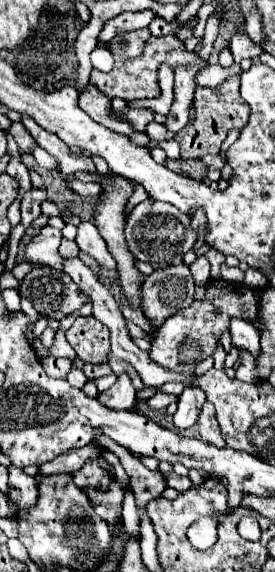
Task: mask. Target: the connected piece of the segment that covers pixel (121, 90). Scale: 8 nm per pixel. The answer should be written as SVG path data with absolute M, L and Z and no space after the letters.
M163 35L163 37L149 37L145 43L145 51L143 55L139 55L137 59L129 59L125 63L115 63L115 67L109 73L101 73L101 71L93 71L91 73L91 85L95 85L99 91L103 91L105 95L113 97L121 97L125 101L137 101L143 97L159 97L161 89L157 83L157 69L161 63L169 63L171 67L175 65L183 65L183 63L199 63L199 65L207 65L205 61L201 61L195 53L187 51L183 47L183 43L175 37L175 35Z

